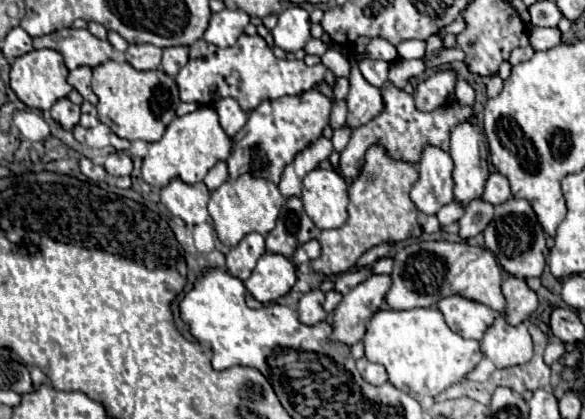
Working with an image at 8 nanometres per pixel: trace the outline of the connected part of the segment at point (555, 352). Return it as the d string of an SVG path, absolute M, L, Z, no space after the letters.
M553 340L553 342L547 346L547 350L545 350L547 364L557 362L557 360L559 360L563 354L565 354L565 344L563 344L563 342L559 342L559 340Z

